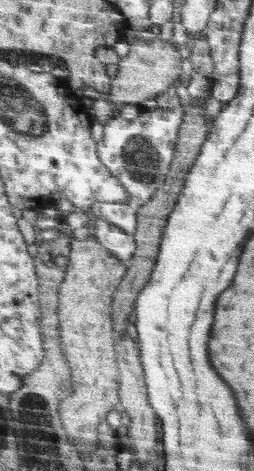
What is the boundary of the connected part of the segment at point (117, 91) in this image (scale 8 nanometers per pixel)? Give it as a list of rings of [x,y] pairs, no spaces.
[[[157,37],[151,42],[137,40],[131,44],[129,54],[120,60],[119,72],[110,93],[110,101],[114,107],[120,110],[125,103],[141,106],[145,101],[159,97],[180,81],[183,73],[183,55],[173,46],[174,42]]]

